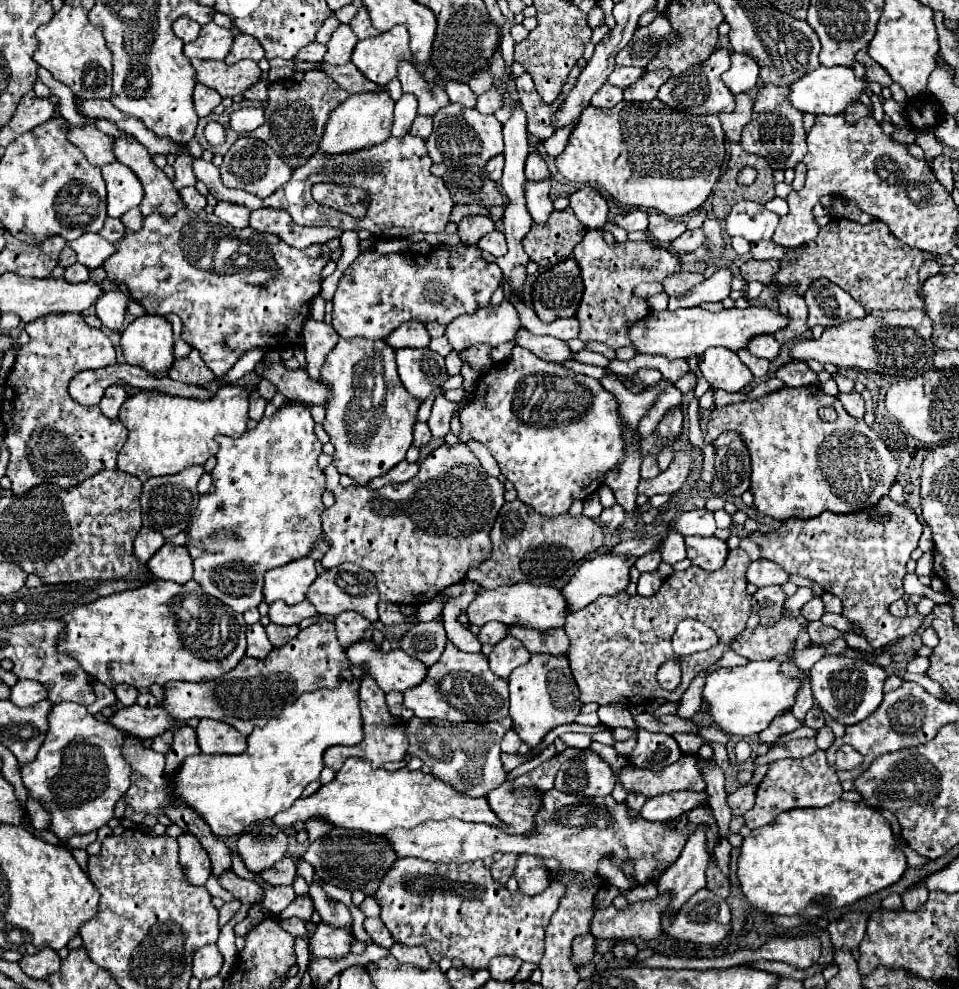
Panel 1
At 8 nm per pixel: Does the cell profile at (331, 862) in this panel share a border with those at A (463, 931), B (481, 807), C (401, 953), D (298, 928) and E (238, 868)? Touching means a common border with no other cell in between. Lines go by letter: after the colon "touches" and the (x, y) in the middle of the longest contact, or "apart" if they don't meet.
A: touches (385, 875)
B: touches (358, 829)
C: apart
D: apart
E: apart

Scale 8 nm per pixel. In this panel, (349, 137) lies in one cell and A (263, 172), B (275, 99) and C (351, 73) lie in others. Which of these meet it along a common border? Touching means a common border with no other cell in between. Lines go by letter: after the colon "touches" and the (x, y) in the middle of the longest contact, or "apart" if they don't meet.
A: apart
B: touches (328, 117)
C: touches (367, 91)

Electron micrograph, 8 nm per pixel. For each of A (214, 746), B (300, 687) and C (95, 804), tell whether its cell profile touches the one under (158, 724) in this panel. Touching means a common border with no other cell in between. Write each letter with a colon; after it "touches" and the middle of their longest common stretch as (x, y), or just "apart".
A: apart
B: touches (166, 712)
C: touches (115, 727)

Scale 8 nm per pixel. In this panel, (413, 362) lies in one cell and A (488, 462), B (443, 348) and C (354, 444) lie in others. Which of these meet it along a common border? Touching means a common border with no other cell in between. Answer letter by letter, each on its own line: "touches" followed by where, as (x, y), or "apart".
A: apart
B: touches (436, 352)
C: touches (400, 380)

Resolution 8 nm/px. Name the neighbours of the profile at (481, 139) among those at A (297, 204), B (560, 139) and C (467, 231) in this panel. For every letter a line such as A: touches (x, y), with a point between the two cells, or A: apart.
A: touches (427, 152)
B: apart
C: apart

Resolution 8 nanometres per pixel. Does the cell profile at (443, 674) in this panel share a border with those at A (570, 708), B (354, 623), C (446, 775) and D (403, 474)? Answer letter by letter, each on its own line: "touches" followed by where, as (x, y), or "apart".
A: touches (508, 696)
B: apart
C: touches (460, 721)
D: apart

